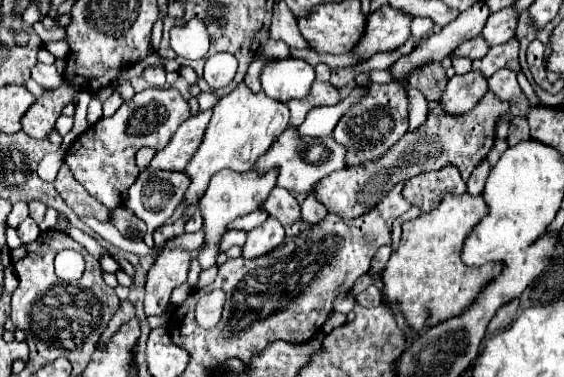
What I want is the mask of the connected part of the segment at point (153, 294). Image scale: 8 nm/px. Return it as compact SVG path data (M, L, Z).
M173 248L157 256L157 262L147 274L145 286L145 314L165 314L171 306L171 290L187 280L191 252Z

